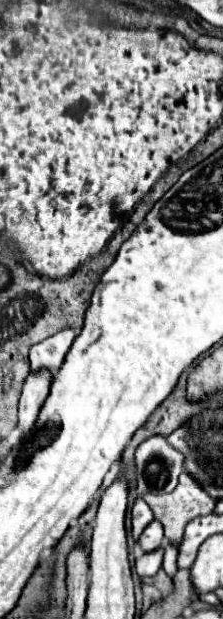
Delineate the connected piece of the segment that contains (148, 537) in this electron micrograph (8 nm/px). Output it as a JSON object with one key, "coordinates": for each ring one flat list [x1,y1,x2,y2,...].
{"coordinates":[[152,520,150,524,148,524,148,530,144,530,142,532,142,536,140,536,140,546,142,546,142,550,144,552,150,552,150,550,156,550,160,544,162,544,162,538,164,538,164,530,162,530,162,524,160,522,156,522,156,520]]}

